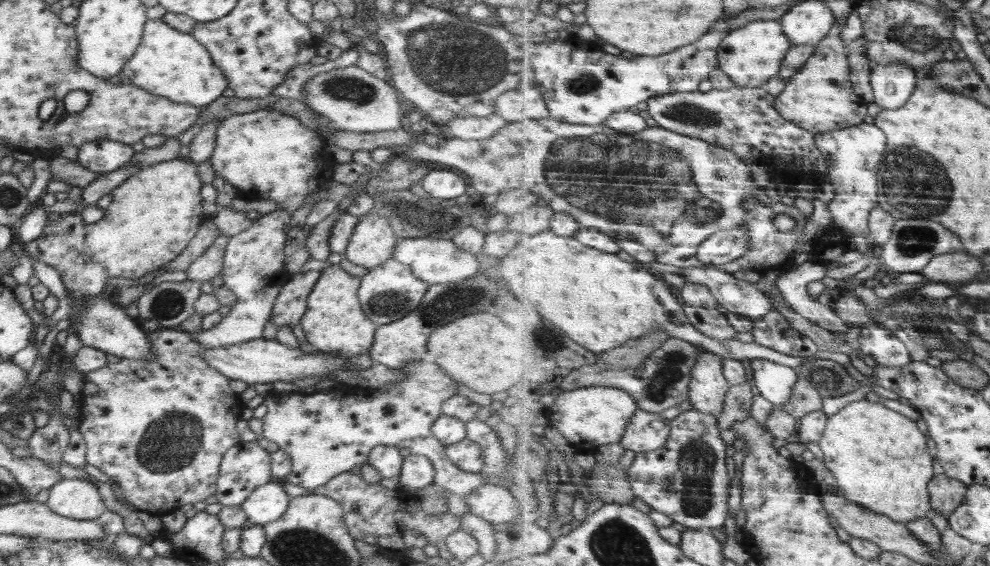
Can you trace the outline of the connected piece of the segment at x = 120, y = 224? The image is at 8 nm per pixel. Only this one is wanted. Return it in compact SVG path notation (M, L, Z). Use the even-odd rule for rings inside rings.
M178 157L142 167L112 190L112 204L104 210L105 216L96 224L84 224L79 214L50 215L49 219L61 219L53 227L45 227L39 238L24 244L24 250L37 262L42 262L61 274L62 283L72 292L74 300L78 300L80 308L82 302L104 295L104 286L109 278L136 279L153 273L174 260L189 246L205 220L200 190L202 185L198 164L194 161Z

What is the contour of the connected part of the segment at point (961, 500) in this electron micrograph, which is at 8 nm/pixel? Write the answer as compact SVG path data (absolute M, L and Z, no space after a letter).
M941 470L930 482L929 490L934 513L942 514L948 519L965 503L969 494L968 484L955 480Z

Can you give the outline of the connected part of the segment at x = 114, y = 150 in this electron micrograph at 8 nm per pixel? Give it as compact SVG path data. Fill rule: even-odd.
M117 140L84 141L78 147L76 162L88 170L100 172L103 175L127 165L134 153L131 144Z

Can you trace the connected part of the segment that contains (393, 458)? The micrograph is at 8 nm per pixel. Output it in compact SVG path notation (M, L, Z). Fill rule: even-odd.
M378 444L370 450L367 463L381 475L382 480L379 483L382 486L387 489L396 489L400 487L403 458L396 446Z

